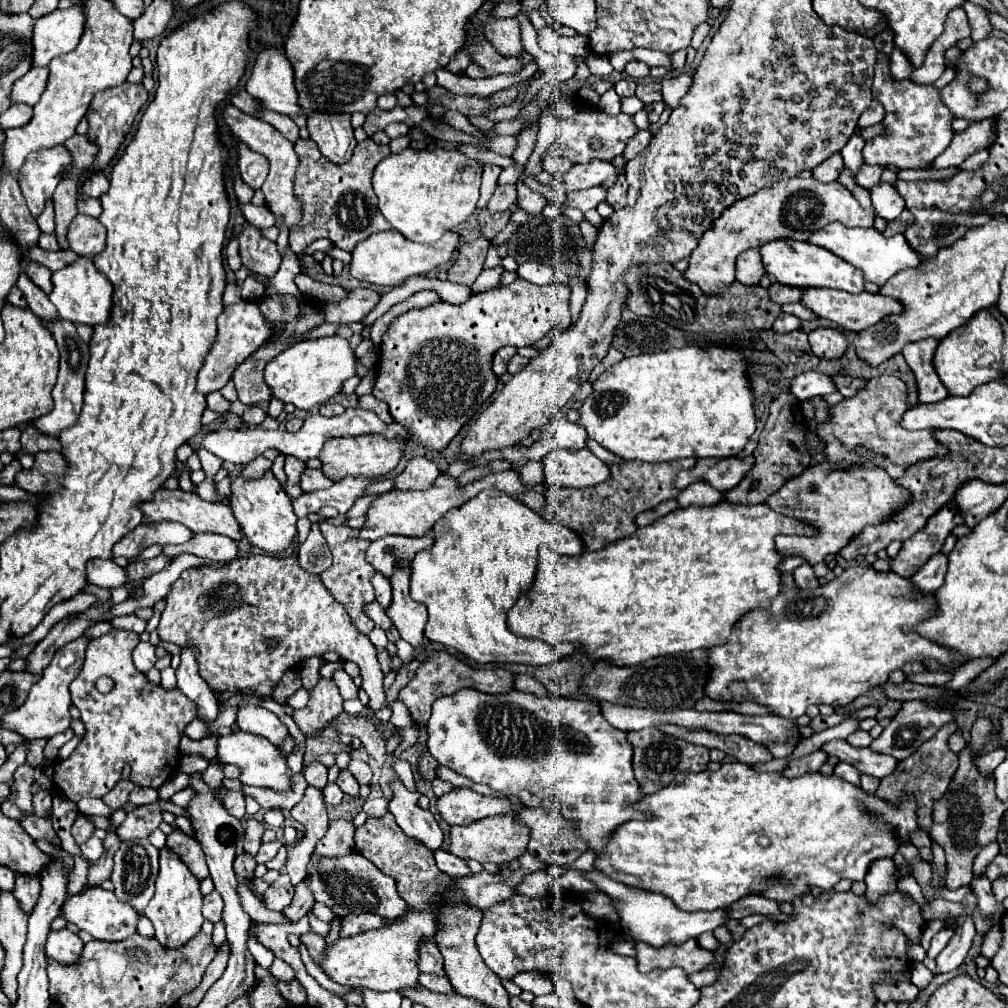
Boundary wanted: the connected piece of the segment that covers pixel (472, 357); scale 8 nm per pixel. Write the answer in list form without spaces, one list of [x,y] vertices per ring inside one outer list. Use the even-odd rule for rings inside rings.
[[[517,278],[509,286],[497,286],[487,292],[471,294],[471,298],[459,306],[447,302],[435,302],[425,308],[409,310],[397,316],[381,340],[381,352],[375,368],[373,396],[387,402],[395,422],[411,432],[411,440],[431,450],[443,450],[465,422],[481,408],[481,404],[495,392],[497,376],[491,370],[493,356],[507,344],[533,346],[547,334],[547,328],[569,324],[569,296],[571,290],[559,284],[535,286],[523,278]]]

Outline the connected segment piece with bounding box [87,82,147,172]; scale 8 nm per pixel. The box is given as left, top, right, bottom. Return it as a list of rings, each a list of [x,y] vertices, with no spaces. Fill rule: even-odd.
[[[125,82],[125,86],[117,86],[113,90],[105,90],[101,94],[97,94],[97,98],[93,98],[89,112],[87,112],[87,122],[89,122],[89,130],[87,130],[87,138],[91,144],[95,144],[99,148],[97,156],[95,156],[95,166],[97,172],[101,172],[117,154],[121,142],[125,140],[127,132],[133,126],[135,116],[139,114],[141,106],[147,102],[147,92],[141,84],[129,84]]]

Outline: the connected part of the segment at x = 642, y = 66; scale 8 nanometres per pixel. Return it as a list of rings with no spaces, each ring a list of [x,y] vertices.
[[[631,60],[631,62],[627,62],[625,72],[627,72],[631,78],[645,78],[645,76],[649,76],[649,66],[647,66],[645,62]]]

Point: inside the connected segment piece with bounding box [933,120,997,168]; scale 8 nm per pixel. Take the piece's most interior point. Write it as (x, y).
(979, 134)

